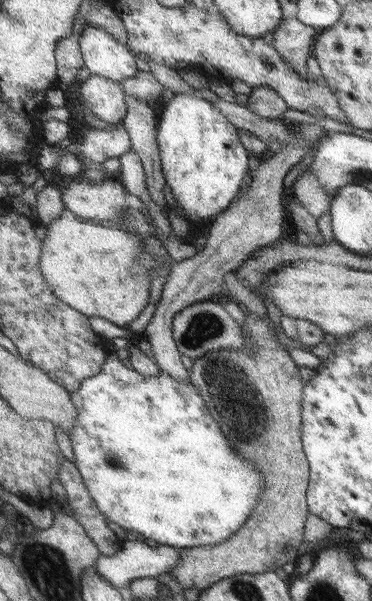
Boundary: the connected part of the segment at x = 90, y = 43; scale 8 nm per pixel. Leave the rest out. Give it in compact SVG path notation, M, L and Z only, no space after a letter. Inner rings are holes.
M88 25L80 35L79 45L91 75L122 82L138 73L130 51L107 31Z

